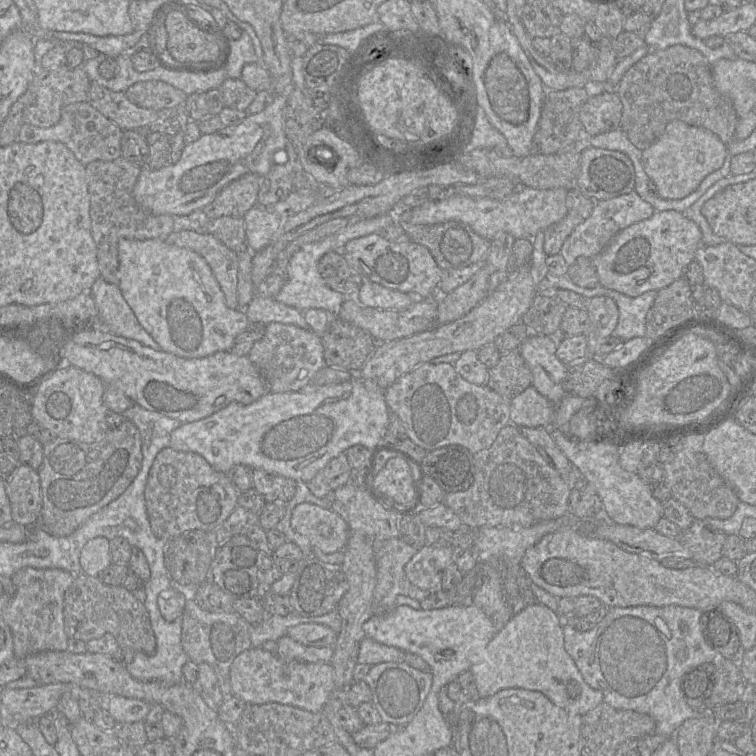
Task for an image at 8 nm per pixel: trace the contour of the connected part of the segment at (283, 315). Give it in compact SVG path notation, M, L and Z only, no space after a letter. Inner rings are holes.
M255 294L252 301L244 308L250 323L269 324L278 322L292 324L302 329L309 329L304 313L287 306L274 298Z

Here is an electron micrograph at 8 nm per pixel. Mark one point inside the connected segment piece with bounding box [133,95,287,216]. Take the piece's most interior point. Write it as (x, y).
(206, 166)

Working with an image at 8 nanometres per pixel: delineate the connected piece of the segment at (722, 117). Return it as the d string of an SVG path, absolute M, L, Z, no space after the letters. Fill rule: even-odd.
M674 45L659 51L651 51L635 63L623 76L616 93L623 105L620 129L631 143L641 151L651 146L674 120L702 127L716 134L727 145L735 135L739 117L730 99L723 96L714 86L711 64L696 49Z

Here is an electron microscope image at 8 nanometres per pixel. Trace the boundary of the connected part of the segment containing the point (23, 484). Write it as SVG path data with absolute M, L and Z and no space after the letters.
M18 464L5 480L5 492L11 505L12 522L33 527L42 507L38 470Z

